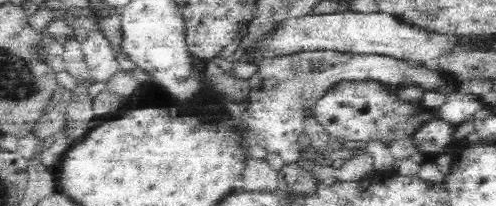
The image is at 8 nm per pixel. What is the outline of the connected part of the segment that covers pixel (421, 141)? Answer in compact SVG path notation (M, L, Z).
M435 118L427 121L411 137L419 152L425 154L441 153L454 144L455 128L449 122Z

